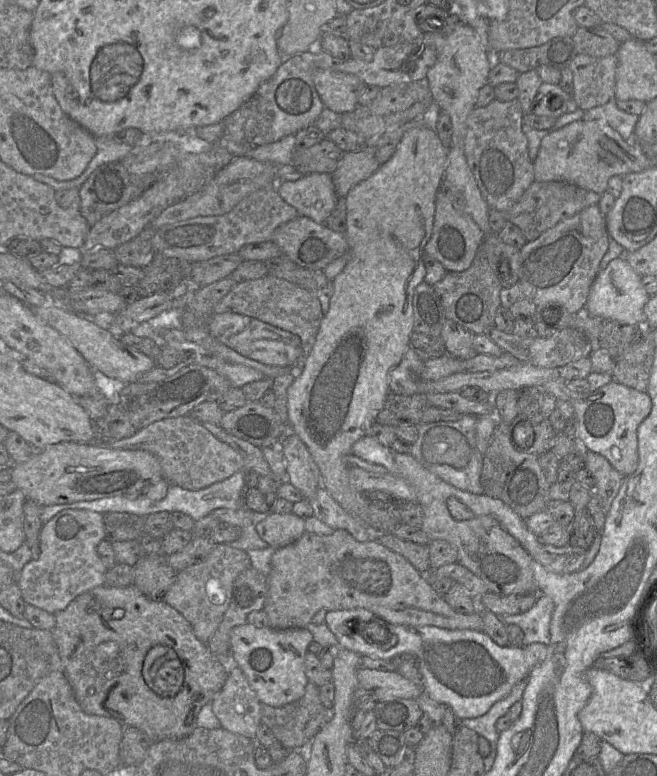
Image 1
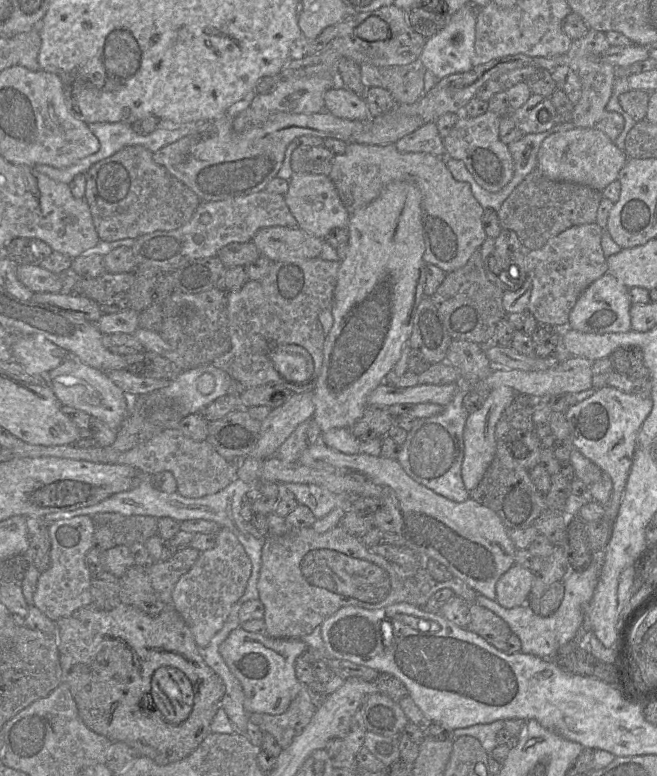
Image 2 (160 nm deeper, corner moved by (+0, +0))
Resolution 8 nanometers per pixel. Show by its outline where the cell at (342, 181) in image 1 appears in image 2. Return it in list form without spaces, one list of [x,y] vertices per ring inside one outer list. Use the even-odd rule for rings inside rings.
[[[349,142],[343,154],[334,156],[332,169],[328,176],[350,215],[374,201],[391,182],[406,181],[416,185],[422,194],[422,225],[425,242],[423,260],[425,264],[438,266],[445,273],[463,267],[473,252],[480,248],[487,238],[482,224],[484,209],[473,196],[470,185],[454,179],[446,165],[445,157],[424,152],[401,153],[395,144],[369,145]]]

